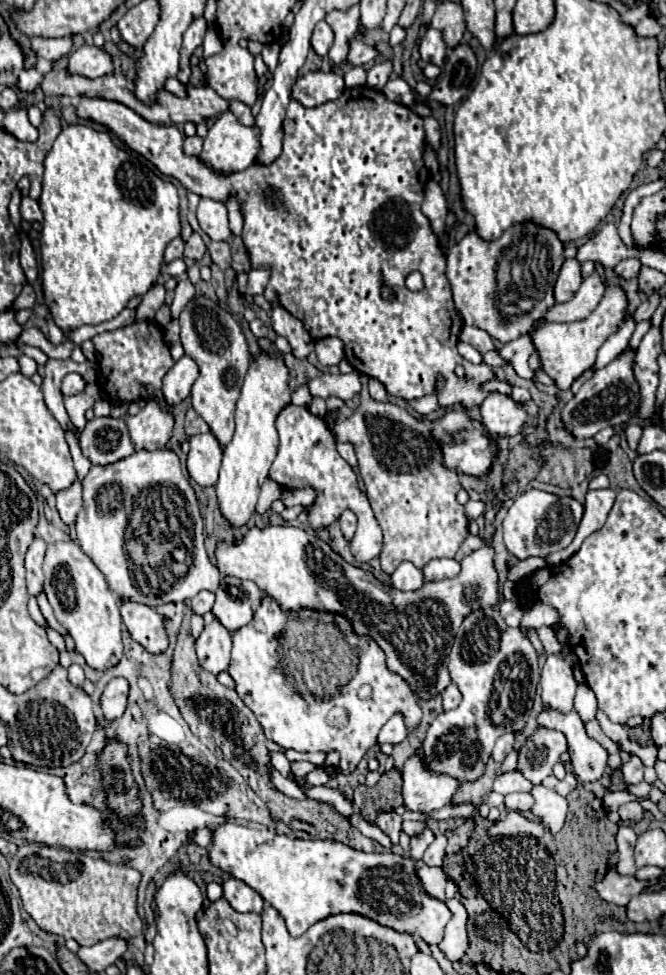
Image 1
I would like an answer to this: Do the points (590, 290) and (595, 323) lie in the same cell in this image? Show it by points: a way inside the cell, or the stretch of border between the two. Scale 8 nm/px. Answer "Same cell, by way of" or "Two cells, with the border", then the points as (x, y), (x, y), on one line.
Two cells, with the border (541, 324), (546, 322), (570, 323), (577, 322), (578, 320), (585, 320), (598, 307), (600, 300), (602, 300), (605, 292), (605, 285)

